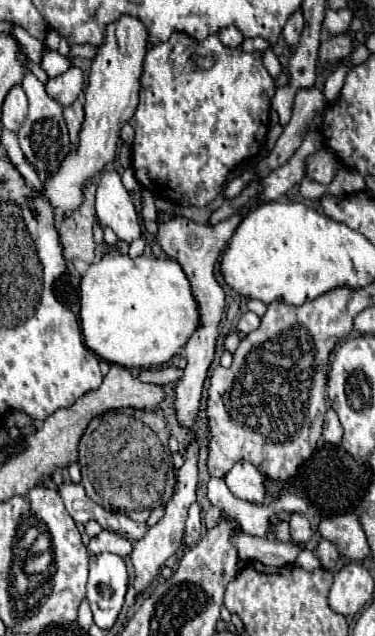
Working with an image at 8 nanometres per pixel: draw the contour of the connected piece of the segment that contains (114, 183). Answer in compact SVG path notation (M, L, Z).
M117 170L103 172L97 188L97 218L105 228L113 228L119 240L133 242L141 236L141 220L133 206L131 192L123 186Z

